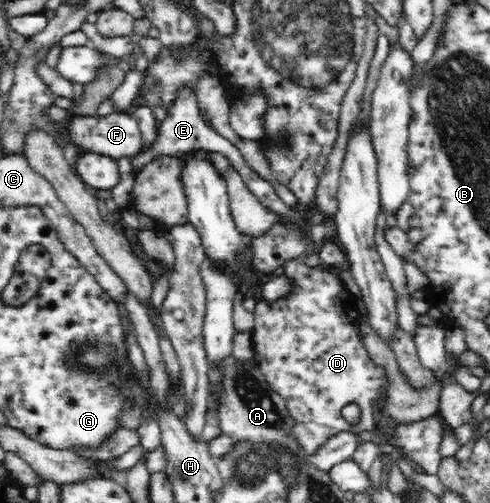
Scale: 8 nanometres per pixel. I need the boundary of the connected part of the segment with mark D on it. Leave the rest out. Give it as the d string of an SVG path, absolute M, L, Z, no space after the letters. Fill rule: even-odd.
M301 258L288 259L283 265L283 273L295 286L286 297L273 301L259 300L254 308L254 327L251 340L255 351L259 371L265 376L271 389L284 400L291 416L295 420L293 436L301 442L308 455L316 453L323 443L343 430L361 433L373 431L376 427L377 412L375 400L388 388L388 379L383 369L373 363L366 351L360 333L357 298L349 293L340 277L319 267L307 267ZM355 402L361 408L359 423L347 423L341 415L341 409L347 403Z

